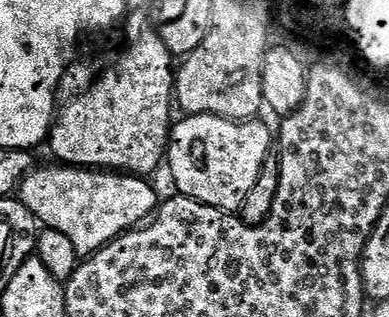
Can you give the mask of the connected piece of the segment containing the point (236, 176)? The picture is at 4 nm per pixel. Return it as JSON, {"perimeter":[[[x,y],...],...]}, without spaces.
{"perimeter":[[[188,114],[180,117],[172,125],[171,136],[167,143],[165,155],[166,169],[171,169],[171,178],[180,195],[194,198],[196,202],[212,206],[224,212],[242,211],[249,192],[257,184],[257,176],[261,176],[261,168],[265,164],[265,156],[273,149],[273,130],[260,120],[235,122],[231,118],[222,118],[212,114]]]}

